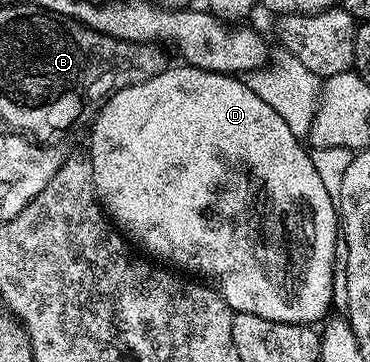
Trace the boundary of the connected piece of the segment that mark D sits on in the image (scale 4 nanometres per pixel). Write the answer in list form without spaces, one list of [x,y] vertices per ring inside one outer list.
[[[170,65],[159,76],[151,76],[151,80],[143,80],[143,84],[114,90],[106,98],[105,105],[96,111],[91,122],[93,131],[89,134],[87,153],[93,169],[93,187],[97,193],[97,201],[115,223],[116,229],[134,247],[142,246],[137,248],[146,255],[154,259],[162,258],[157,260],[174,267],[182,266],[177,267],[182,271],[194,270],[197,273],[194,275],[197,276],[205,273],[204,277],[236,313],[263,316],[263,320],[272,322],[320,323],[330,313],[333,305],[332,264],[335,262],[335,244],[339,233],[339,207],[323,186],[312,163],[310,151],[303,145],[302,139],[297,138],[291,128],[287,128],[283,116],[279,116],[279,112],[275,112],[271,104],[259,100],[259,96],[251,92],[248,81],[231,74],[216,74],[194,66],[176,65]]]

